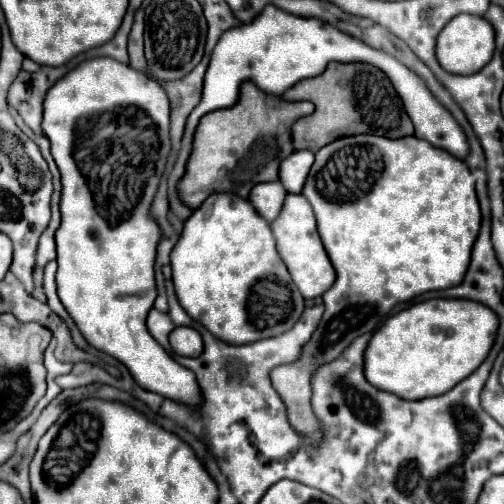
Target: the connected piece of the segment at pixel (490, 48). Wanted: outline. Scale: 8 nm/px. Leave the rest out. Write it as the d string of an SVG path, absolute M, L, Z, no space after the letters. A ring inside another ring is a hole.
M460 14L452 18L448 26L444 26L444 30L440 32L438 44L436 44L436 56L440 66L452 74L474 74L480 68L484 68L488 60L492 60L494 48L496 48L496 42L494 42L492 24L482 16Z

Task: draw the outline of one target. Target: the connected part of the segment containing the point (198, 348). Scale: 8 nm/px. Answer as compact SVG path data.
M188 326L174 328L170 334L170 344L172 344L174 352L178 352L182 356L190 356L190 358L200 356L204 350L204 342L202 342L200 332L194 328L188 328Z

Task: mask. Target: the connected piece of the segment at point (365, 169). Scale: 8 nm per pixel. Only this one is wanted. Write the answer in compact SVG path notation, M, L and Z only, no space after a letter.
M356 134L330 142L316 152L316 162L308 174L302 194L314 208L320 238L336 270L336 282L322 296L326 312L312 338L304 344L300 358L292 364L276 366L270 372L270 380L286 404L292 428L318 444L322 440L322 424L316 420L310 406L310 378L316 368L336 360L354 338L374 332L396 304L408 302L410 298L430 290L444 290L460 284L470 264L472 244L480 232L482 214L468 166L446 150L416 136L390 140L374 134Z

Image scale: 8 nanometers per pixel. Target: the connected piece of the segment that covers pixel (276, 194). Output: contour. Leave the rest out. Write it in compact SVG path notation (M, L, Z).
M268 182L268 184L258 184L252 194L250 194L250 202L254 204L254 208L268 220L272 222L284 204L286 198L286 190L280 182Z

